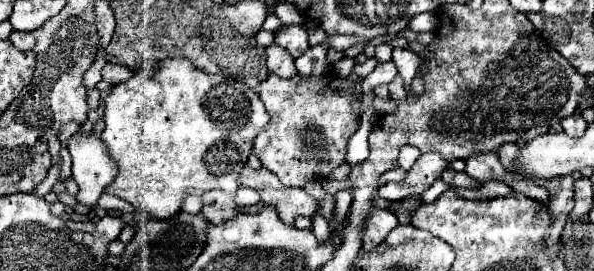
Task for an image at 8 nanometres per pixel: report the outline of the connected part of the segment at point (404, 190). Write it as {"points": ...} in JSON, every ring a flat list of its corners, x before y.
{"points":[[421,154,407,176,401,182,387,182,385,186,381,186,379,196,397,202,413,194,423,194,447,166,449,162,445,162,441,154]]}

